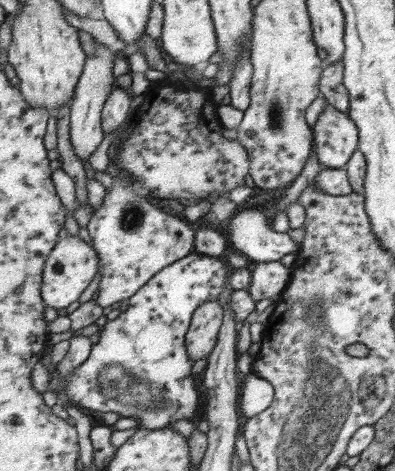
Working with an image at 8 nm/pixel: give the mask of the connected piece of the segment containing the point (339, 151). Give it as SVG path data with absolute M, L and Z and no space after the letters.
M328 104L313 127L313 150L324 168L344 168L359 147L359 130L345 112Z

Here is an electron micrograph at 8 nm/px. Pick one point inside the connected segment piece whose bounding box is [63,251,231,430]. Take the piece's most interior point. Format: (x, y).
(139, 368)

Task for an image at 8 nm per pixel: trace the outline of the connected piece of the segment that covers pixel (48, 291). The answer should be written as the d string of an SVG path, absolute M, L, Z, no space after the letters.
M69 235L59 240L46 257L43 268L40 290L46 306L56 310L70 307L70 304L76 302L82 296L82 292L88 288L88 284L96 276L97 267L98 257L95 248L80 239L78 235Z

